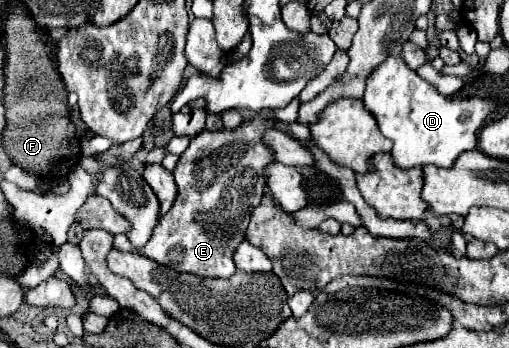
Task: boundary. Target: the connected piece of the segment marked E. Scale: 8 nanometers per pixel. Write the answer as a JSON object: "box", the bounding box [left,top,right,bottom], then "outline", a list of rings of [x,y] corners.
{"box":[114,117,274,277],"outline":[[[252,117],[244,119],[242,125],[234,131],[222,129],[222,131],[202,131],[196,135],[188,149],[180,155],[178,165],[174,169],[174,181],[178,187],[178,197],[172,205],[172,209],[160,217],[158,225],[152,231],[150,241],[142,249],[134,249],[125,234],[114,235],[114,249],[118,251],[134,251],[140,253],[160,265],[166,265],[170,269],[182,271],[182,273],[194,273],[202,277],[228,277],[236,271],[236,265],[232,261],[232,249],[240,241],[244,241],[244,229],[248,227],[248,217],[252,209],[260,203],[264,189],[266,189],[266,175],[264,167],[274,163],[274,153],[264,145],[264,131],[274,127],[274,119],[266,117]]]}

